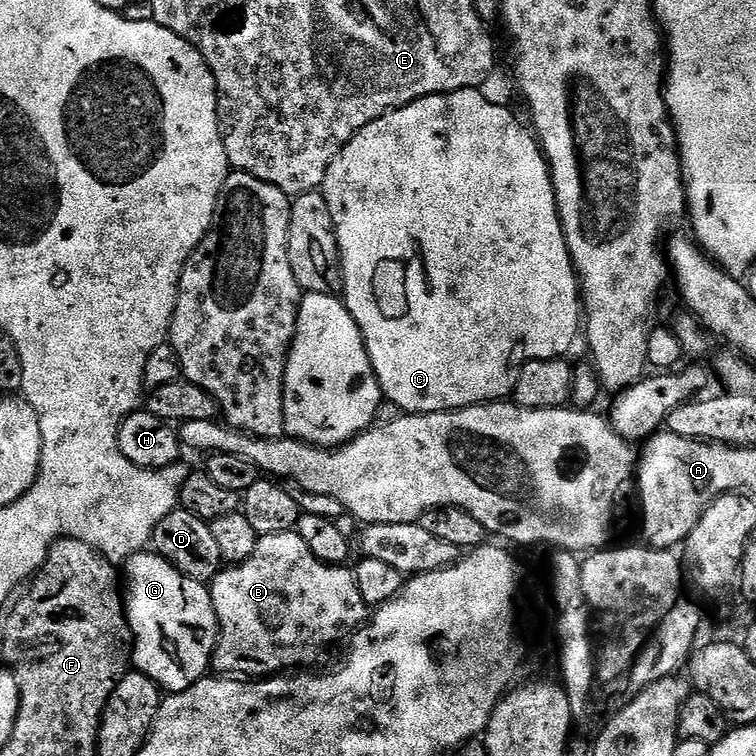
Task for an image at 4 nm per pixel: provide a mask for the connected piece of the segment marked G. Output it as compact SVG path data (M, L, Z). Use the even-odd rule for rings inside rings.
M151 550L135 552L127 560L122 580L126 585L122 599L132 635L130 660L135 671L153 680L161 690L183 690L205 679L212 667L218 631L209 585L183 576Z

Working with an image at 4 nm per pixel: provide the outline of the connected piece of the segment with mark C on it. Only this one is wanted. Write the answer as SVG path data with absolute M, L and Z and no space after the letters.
M464 88L460 92L443 92L437 96L427 96L421 100L410 102L358 130L346 146L342 146L339 154L330 162L326 170L326 178L322 185L322 191L326 198L326 206L330 210L330 218L334 222L336 241L340 251L340 279L342 281L342 299L358 326L358 330L364 339L365 350L368 352L369 362L372 364L373 374L377 383L380 384L380 391L383 399L397 403L404 414L423 414L426 412L452 412L455 408L472 408L475 404L490 404L503 401L511 397L514 387L514 377L524 364L529 360L554 360L567 357L568 351L572 348L576 336L582 332L582 293L578 287L578 277L575 268L572 267L572 256L566 246L564 231L560 225L560 215L556 209L556 195L552 185L552 174L548 171L548 162L544 158L543 151L533 133L527 127L524 128L516 121L516 116L508 108L495 104L483 96L483 91Z

